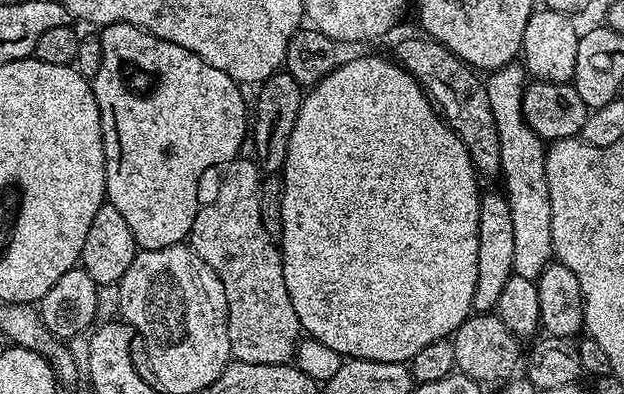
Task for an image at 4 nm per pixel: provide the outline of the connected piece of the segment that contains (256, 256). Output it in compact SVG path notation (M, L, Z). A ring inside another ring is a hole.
M239 156L233 162L226 163L221 171L222 183L218 186L218 191L214 194L214 199L210 203L203 205L199 209L196 220L190 229L189 245L197 252L199 256L209 266L214 269L216 276L220 276L220 280L224 284L224 296L228 300L228 340L230 341L230 353L239 362L251 362L252 364L286 364L294 357L294 349L298 347L300 335L303 333L302 325L298 322L296 316L296 308L292 308L292 300L288 300L288 288L284 284L284 268L282 267L282 251L268 236L268 232L264 228L264 220L260 220L260 188L264 177L263 171L260 169L257 161L248 159L245 156Z

